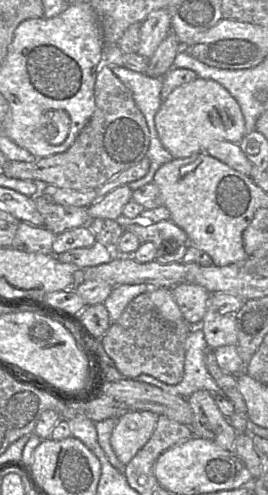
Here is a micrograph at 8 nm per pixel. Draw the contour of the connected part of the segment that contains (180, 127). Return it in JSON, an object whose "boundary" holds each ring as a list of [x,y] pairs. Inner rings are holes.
{"boundary":[[[200,77],[175,88],[162,102],[155,115],[155,127],[162,145],[174,159],[205,152],[214,141],[239,144],[245,136],[245,119],[237,101],[218,82]]]}

